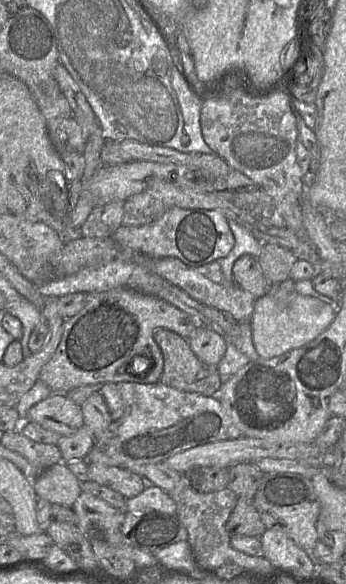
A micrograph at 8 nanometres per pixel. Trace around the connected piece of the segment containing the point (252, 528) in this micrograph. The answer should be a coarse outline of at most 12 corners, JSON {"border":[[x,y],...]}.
{"border":[[237,497],[230,536],[260,537],[266,528],[252,498]]}

